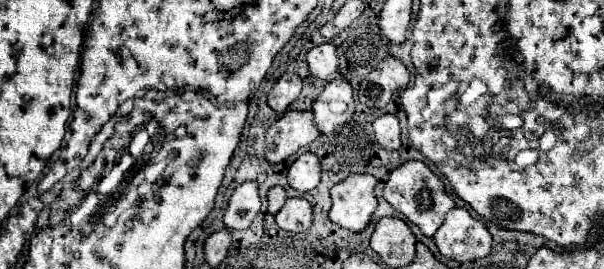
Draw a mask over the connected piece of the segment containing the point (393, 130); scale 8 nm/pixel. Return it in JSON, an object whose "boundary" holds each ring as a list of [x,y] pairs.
{"boundary":[[[384,114],[374,120],[374,134],[384,150],[400,148],[400,124],[394,114]]]}

